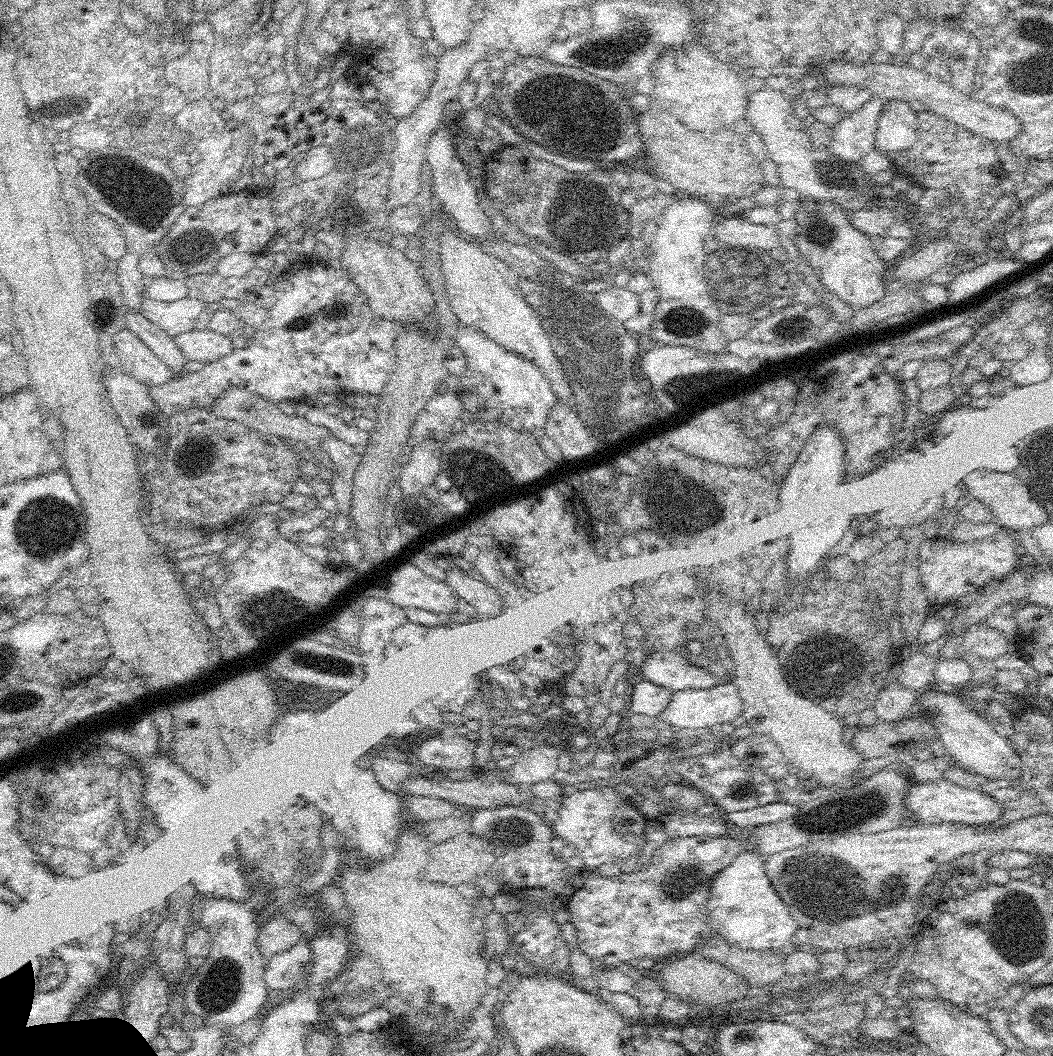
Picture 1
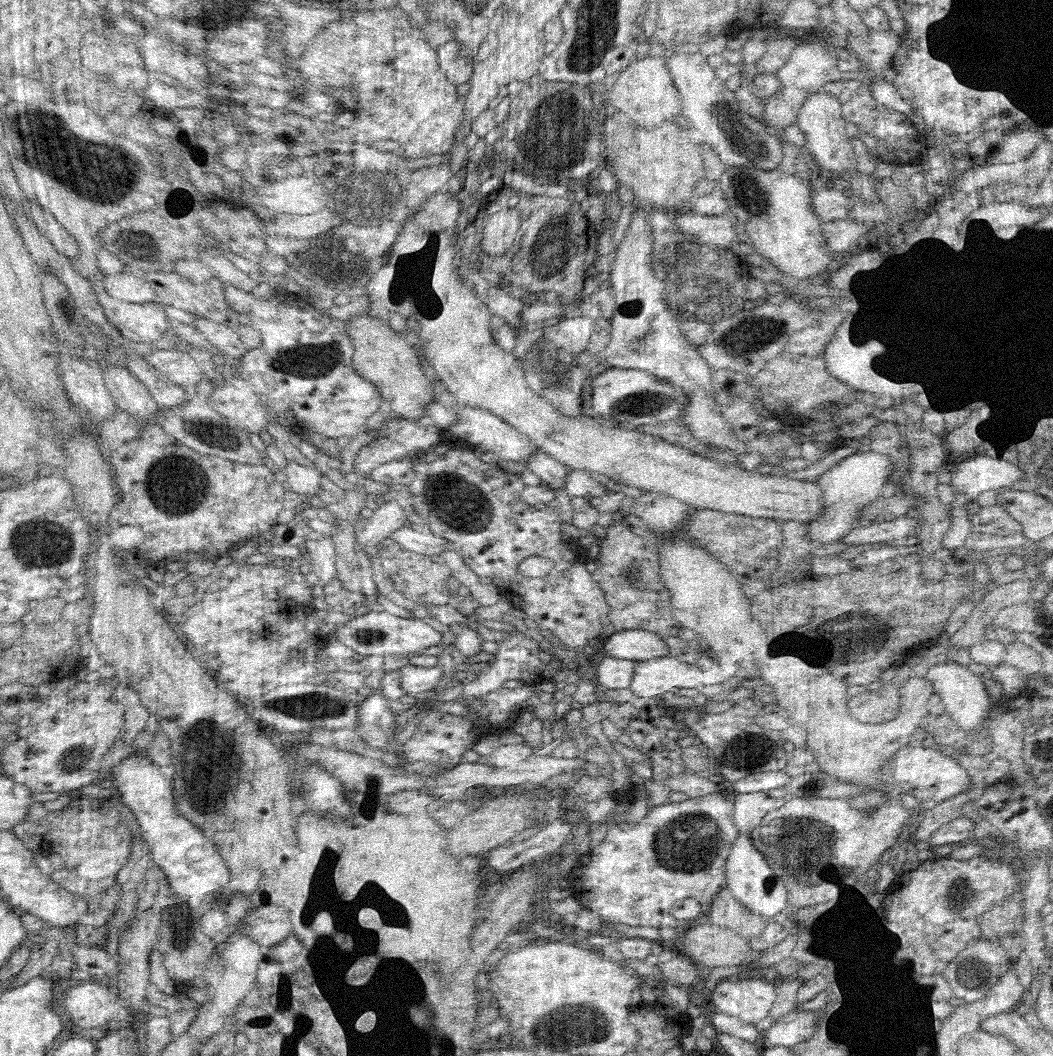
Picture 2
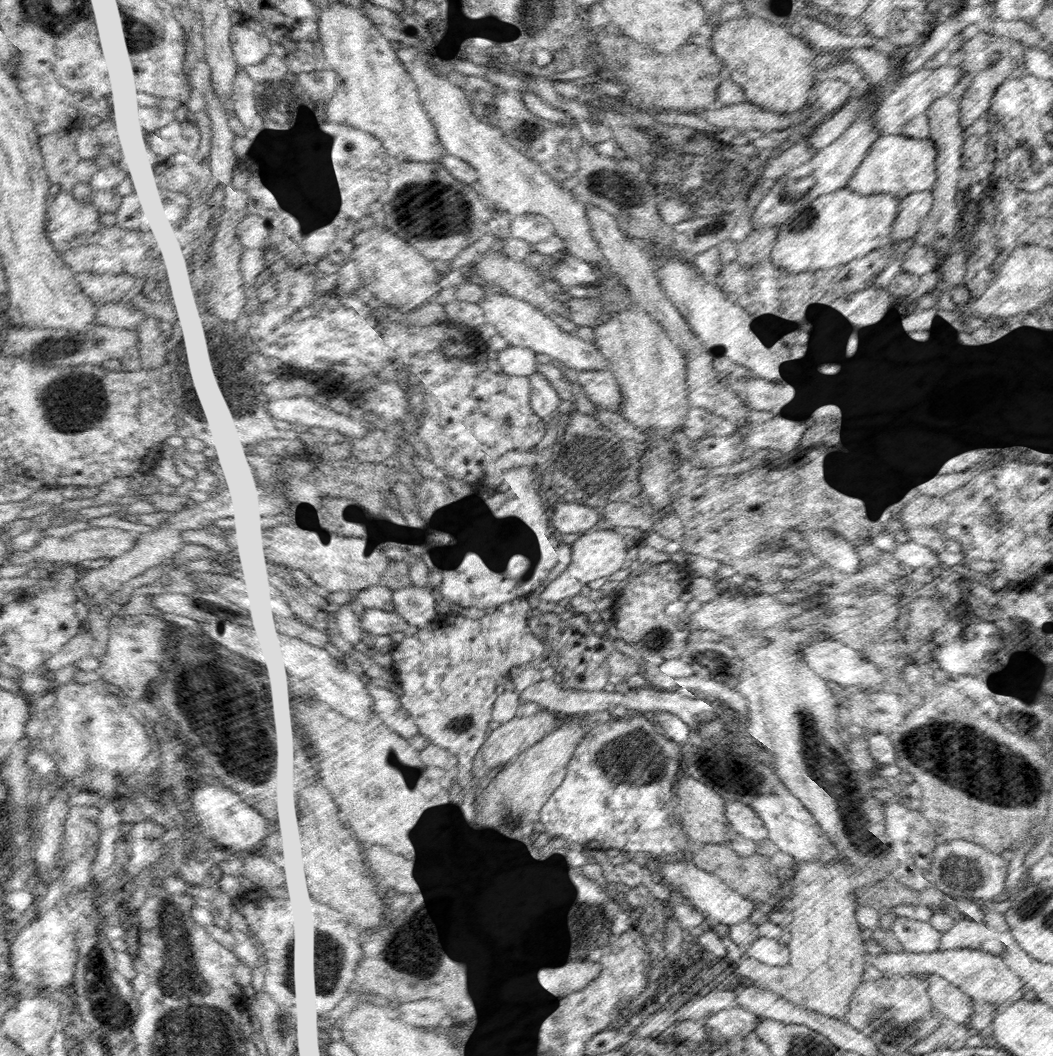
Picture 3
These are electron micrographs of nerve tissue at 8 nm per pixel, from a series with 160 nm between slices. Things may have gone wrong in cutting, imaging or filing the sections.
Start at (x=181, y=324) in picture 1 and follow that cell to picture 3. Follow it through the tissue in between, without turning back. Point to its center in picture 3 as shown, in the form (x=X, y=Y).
(x=74, y=226)

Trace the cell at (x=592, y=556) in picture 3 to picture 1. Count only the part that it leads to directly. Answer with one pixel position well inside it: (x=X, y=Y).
(x=690, y=711)

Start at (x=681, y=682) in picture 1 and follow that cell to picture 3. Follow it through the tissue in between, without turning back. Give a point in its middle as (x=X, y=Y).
(x=567, y=519)

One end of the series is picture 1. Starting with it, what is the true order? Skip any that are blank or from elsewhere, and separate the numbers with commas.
1, 2, 3

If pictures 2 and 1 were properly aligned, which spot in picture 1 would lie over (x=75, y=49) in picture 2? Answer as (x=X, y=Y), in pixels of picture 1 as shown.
(x=147, y=84)

